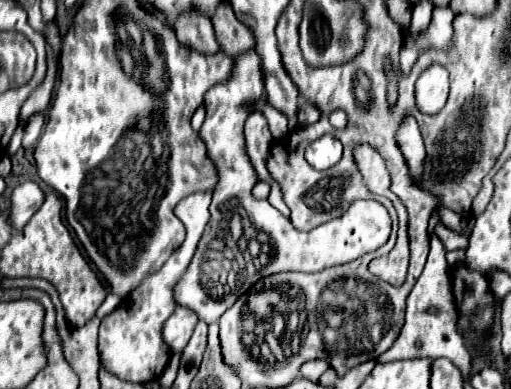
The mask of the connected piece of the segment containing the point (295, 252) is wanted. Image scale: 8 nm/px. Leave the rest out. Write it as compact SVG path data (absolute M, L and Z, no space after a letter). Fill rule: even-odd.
M255 50L233 56L233 74L229 74L229 82L211 86L205 92L203 104L207 114L199 136L207 146L209 160L217 166L219 180L213 188L213 202L209 208L211 220L195 250L189 270L185 270L181 282L177 282L177 290L173 290L173 298L177 298L179 306L197 312L197 316L207 324L217 322L219 316L263 276L287 270L321 272L331 266L347 264L381 248L391 234L391 218L385 206L375 200L355 200L343 216L333 218L311 232L299 232L293 228L289 218L281 216L267 200L255 200L251 196L255 172L245 154L243 122L249 116L245 104L261 96L263 80ZM245 218L249 218L249 222L241 224L239 230L239 222L233 220ZM247 224L251 226L249 230L245 230Z

